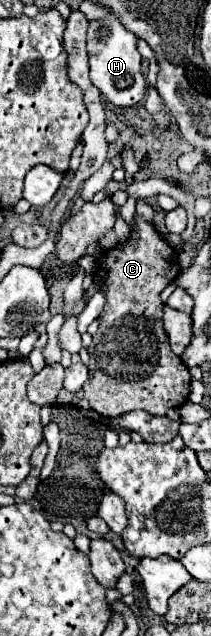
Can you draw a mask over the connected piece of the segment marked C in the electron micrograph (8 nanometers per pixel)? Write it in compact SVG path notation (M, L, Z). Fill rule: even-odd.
M138 213L134 215L134 219L136 219L136 227L134 227L136 235L130 235L126 241L114 245L112 249L104 249L102 263L96 263L96 273L94 273L100 285L100 291L106 295L106 303L104 303L102 313L98 315L100 327L88 347L90 381L82 387L82 395L88 399L90 407L104 417L120 417L136 409L144 409L152 415L166 415L168 409L180 407L188 401L190 381L192 381L182 359L172 353L168 335L162 327L164 303L160 299L160 293L180 273L178 255L168 245L168 241L152 227L152 223L148 223ZM98 265L110 265L110 267L98 273Z

